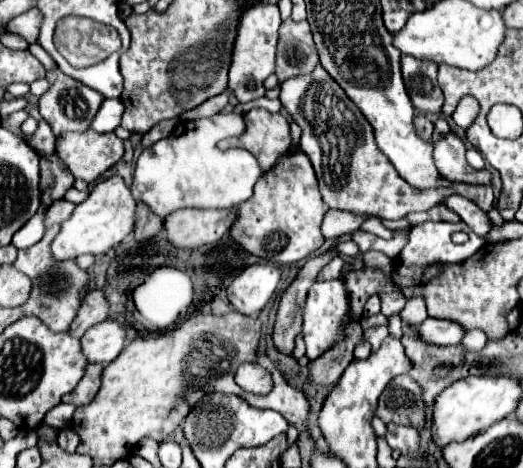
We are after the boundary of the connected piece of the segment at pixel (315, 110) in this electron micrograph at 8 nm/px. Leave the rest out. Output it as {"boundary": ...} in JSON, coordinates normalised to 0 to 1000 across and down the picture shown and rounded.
{"boundary":[[[612,137],[597,158],[551,167],[535,184],[535,218],[558,256],[577,274],[574,321],[589,329],[612,389],[612,415],[631,444],[761,470],[780,453],[818,449],[841,432],[841,423],[860,415],[895,419],[929,453],[941,444],[945,419],[937,397],[899,397],[872,389],[868,406],[826,406],[826,415],[799,410],[780,397],[761,376],[750,346],[742,346],[742,338],[723,321],[715,278],[688,231],[662,205],[662,197],[623,158]]]}

